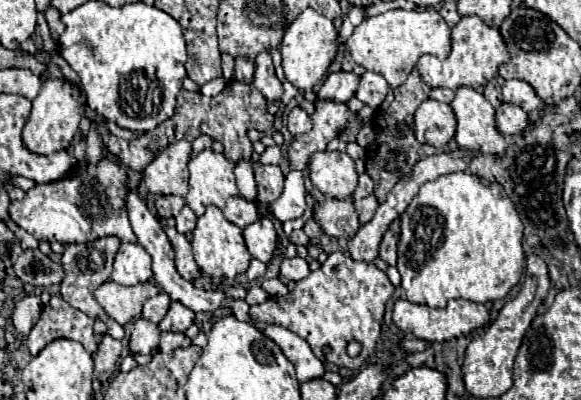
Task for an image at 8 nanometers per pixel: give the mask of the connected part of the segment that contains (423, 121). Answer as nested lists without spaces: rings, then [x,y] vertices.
[[[428,98],[416,110],[414,128],[416,128],[416,138],[422,144],[442,148],[456,134],[456,116],[450,104]]]

